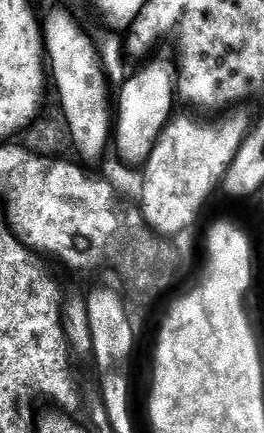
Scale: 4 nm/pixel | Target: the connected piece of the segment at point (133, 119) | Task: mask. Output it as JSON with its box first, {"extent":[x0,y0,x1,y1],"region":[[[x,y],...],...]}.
{"extent":[116,59,176,165],"region":[[[154,59],[121,84],[122,93],[116,97],[116,143],[124,158],[138,165],[145,164],[166,124],[175,114],[176,67],[166,59]]]}

